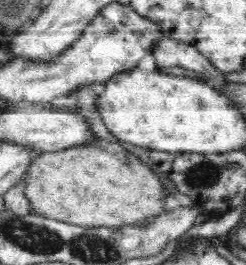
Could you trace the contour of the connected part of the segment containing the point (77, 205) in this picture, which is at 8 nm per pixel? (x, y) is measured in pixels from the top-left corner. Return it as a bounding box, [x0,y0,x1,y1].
[19,138,169,229]

